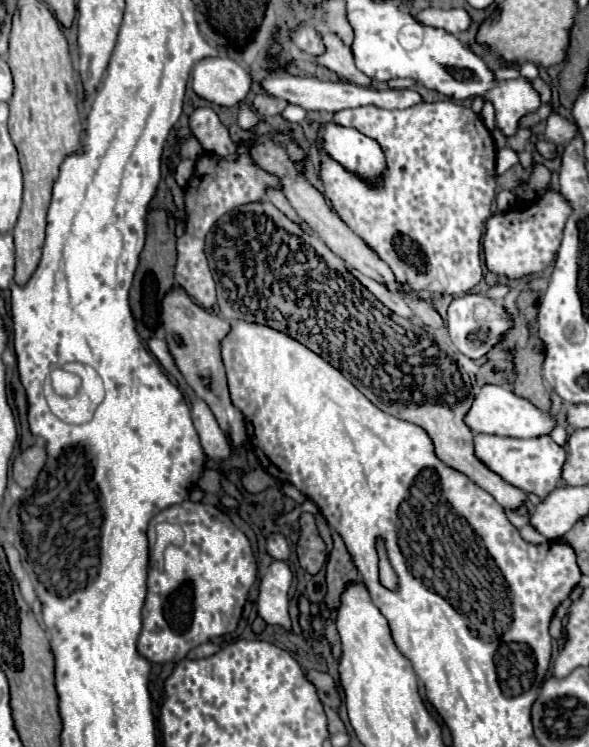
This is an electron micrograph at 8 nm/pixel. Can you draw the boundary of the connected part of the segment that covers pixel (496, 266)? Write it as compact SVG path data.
M546 192L534 204L514 204L506 214L496 214L486 220L484 256L488 270L498 276L522 278L544 270L556 256L562 240L562 228L570 216L570 204L556 192Z

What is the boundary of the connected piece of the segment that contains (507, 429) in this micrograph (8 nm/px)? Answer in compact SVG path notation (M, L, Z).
M486 384L474 398L472 408L466 416L466 424L474 432L482 432L482 434L498 434L498 436L512 436L512 438L540 438L552 434L558 422L550 412L544 412L536 408L530 400L516 396L510 386Z

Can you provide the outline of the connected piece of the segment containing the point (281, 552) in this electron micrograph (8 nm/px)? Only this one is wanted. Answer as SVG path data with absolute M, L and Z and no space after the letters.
M274 532L266 538L266 552L274 558L274 560L286 560L290 556L290 548L286 538L280 532Z

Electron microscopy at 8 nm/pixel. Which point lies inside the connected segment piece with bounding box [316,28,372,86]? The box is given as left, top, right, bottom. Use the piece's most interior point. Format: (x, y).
(338, 57)

